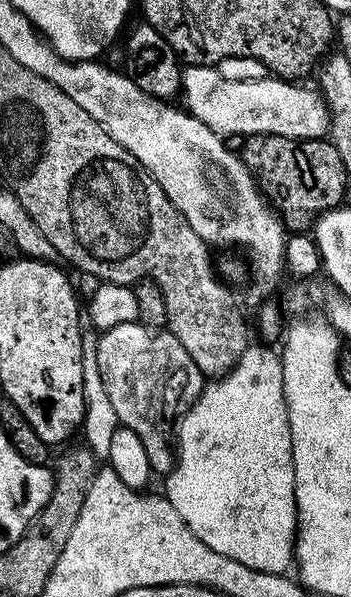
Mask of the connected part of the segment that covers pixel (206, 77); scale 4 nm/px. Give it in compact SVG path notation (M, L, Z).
M186 65L180 73L180 97L183 97L184 108L200 123L204 123L218 137L242 134L243 137L255 137L257 133L265 133L271 138L325 138L330 128L330 117L327 113L324 97L317 88L301 89L298 83L273 75L266 77L246 77L237 81L234 75L220 75L217 68L208 65Z

